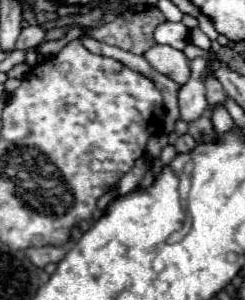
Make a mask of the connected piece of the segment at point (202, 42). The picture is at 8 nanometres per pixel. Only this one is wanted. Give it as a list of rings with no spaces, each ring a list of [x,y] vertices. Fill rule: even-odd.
[[[199,27],[194,28],[190,31],[190,42],[195,46],[203,49],[209,50],[211,47],[210,39],[199,29]]]

